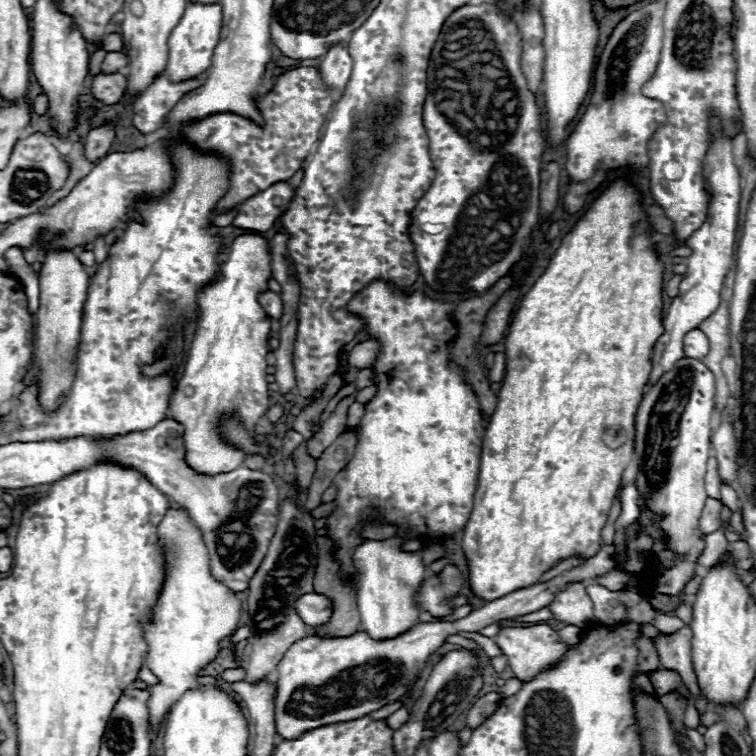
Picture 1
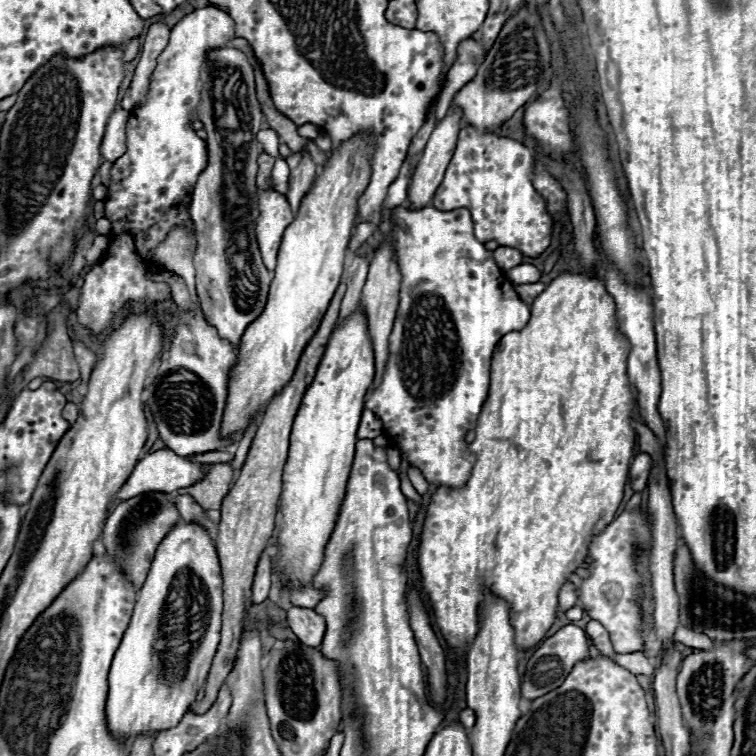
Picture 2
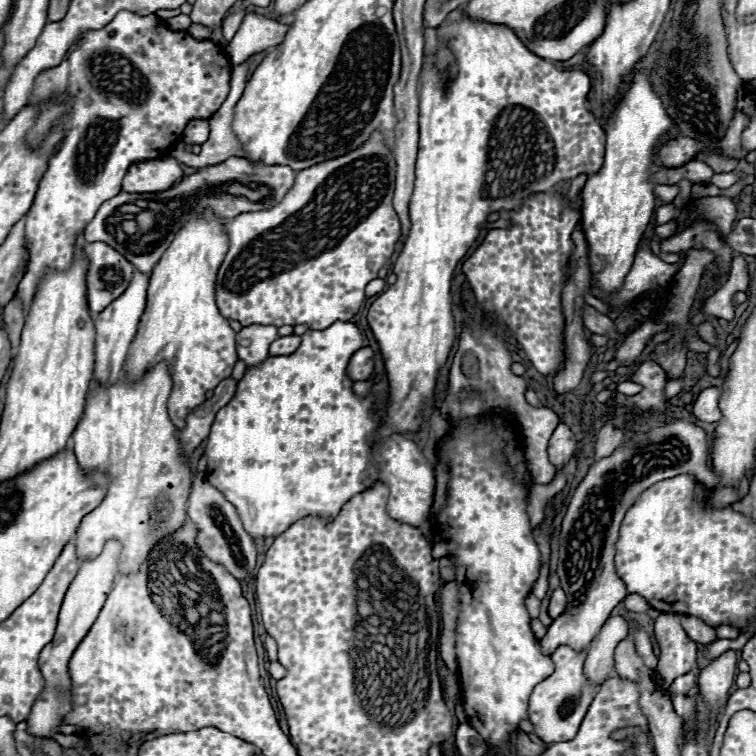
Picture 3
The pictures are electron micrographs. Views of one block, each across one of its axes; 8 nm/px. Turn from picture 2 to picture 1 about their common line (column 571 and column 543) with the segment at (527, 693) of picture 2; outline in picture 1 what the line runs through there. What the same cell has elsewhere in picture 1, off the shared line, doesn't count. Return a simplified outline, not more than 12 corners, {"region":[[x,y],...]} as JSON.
{"region":[[546,624],[502,628],[496,642],[520,682],[572,648]]}

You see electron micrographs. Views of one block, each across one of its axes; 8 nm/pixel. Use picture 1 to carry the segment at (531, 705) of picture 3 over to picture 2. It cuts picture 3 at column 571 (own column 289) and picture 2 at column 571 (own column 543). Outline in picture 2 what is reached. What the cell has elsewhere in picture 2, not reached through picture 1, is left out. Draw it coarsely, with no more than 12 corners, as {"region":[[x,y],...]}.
{"region":[[572,582],[560,590],[560,610],[570,610],[578,602]]}

